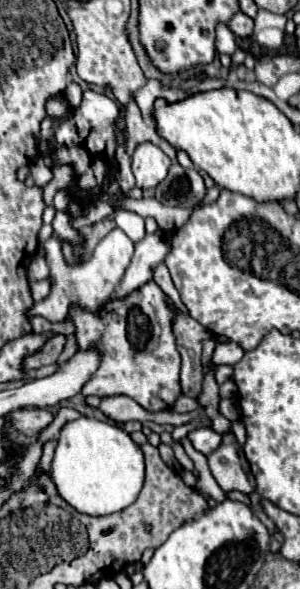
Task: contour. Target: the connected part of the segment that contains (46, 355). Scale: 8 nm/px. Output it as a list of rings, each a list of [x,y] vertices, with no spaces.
[[[53,334],[39,352],[33,352],[29,356],[23,358],[23,372],[31,372],[31,370],[37,370],[41,366],[47,366],[47,364],[55,364],[61,350],[65,346],[65,336],[63,334]]]

